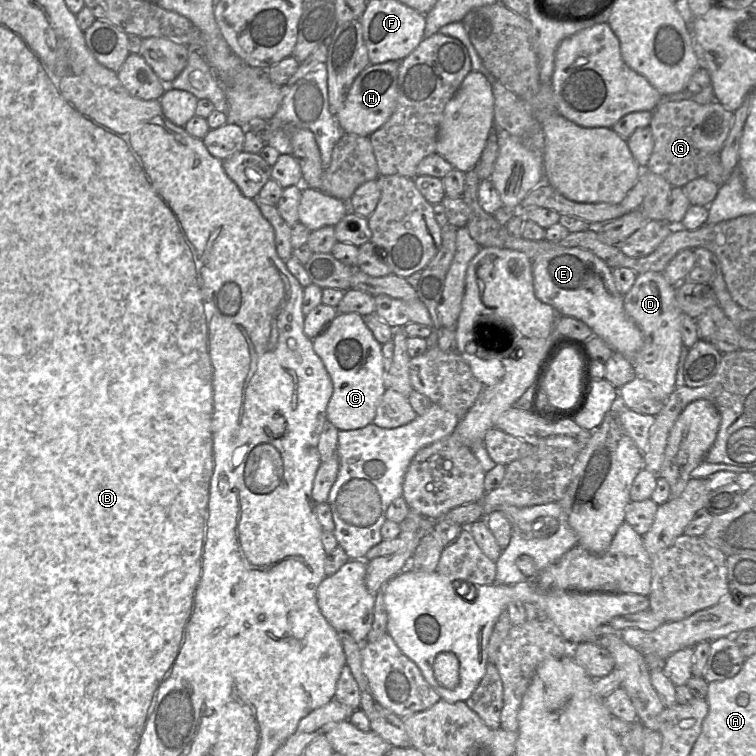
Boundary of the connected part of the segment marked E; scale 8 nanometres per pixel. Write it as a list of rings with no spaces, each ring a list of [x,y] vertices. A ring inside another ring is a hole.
[[[552,247],[532,261],[534,294],[543,303],[551,305],[560,316],[569,316],[587,324],[594,336],[603,339],[614,352],[632,359],[643,345],[643,335],[627,315],[623,295],[618,291],[612,269],[591,251],[582,248]]]

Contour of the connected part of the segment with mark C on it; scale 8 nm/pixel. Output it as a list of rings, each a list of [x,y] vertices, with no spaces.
[[[354,312],[338,313],[325,331],[312,340],[333,384],[326,419],[338,430],[356,430],[373,422],[377,406],[388,386],[383,368],[382,344]]]

